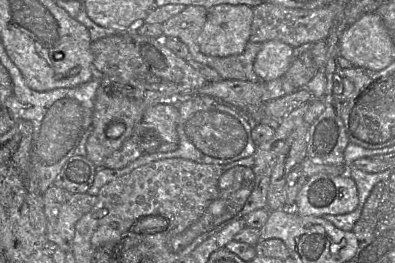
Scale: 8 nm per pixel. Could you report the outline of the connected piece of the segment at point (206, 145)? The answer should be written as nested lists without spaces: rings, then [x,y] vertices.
[[[191,95],[191,96],[184,96],[183,98],[181,98],[177,103],[177,108],[179,112],[178,121],[177,121],[178,147],[175,150],[164,152],[164,157],[159,159],[154,159],[154,161],[167,159],[167,158],[184,158],[184,159],[192,160],[197,163],[224,165],[224,164],[229,164],[231,162],[249,157],[252,154],[254,154],[254,152],[256,151],[257,146],[255,145],[252,139],[252,128],[254,123],[252,122],[251,118],[249,118],[243,111],[241,111],[237,107],[234,107],[228,103],[223,103],[207,95]]]

